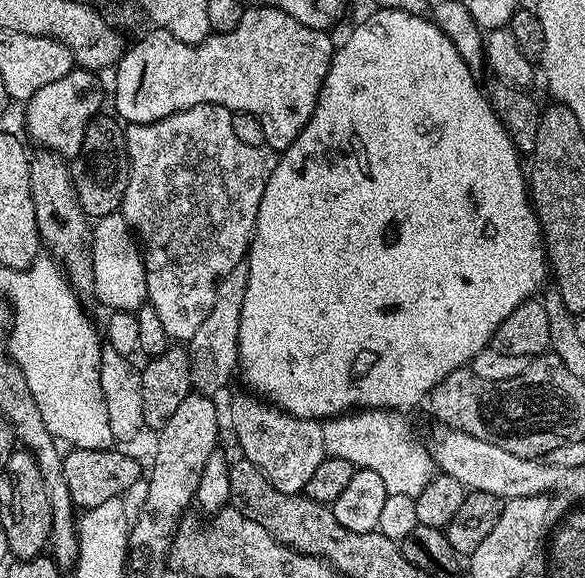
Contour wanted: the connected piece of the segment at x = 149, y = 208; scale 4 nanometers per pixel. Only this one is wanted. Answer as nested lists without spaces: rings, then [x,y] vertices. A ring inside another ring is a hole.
[[[198,105],[192,109],[169,115],[160,121],[144,125],[127,125],[125,129],[131,170],[129,171],[129,183],[125,187],[121,212],[141,246],[143,266],[147,268],[147,301],[157,311],[168,338],[175,343],[186,343],[191,340],[191,336],[197,332],[197,327],[205,323],[205,315],[213,311],[213,299],[217,299],[221,279],[225,279],[225,275],[229,275],[233,267],[244,264],[247,247],[251,243],[251,234],[254,233],[257,223],[257,207],[265,191],[269,165],[263,162],[264,150],[249,147],[249,143],[241,143],[241,139],[237,139],[237,134],[233,131],[231,114],[231,110],[220,105]]]

